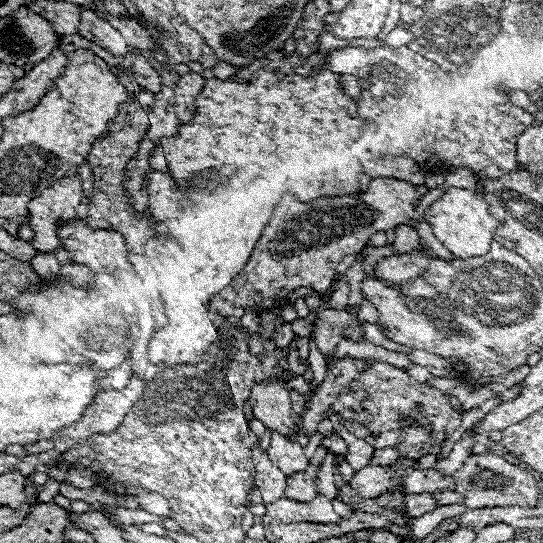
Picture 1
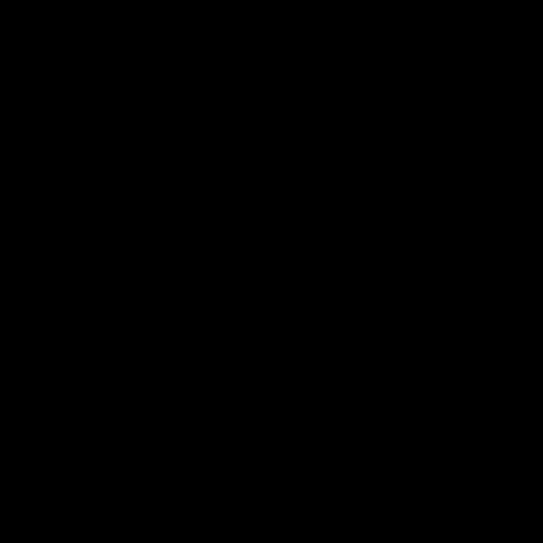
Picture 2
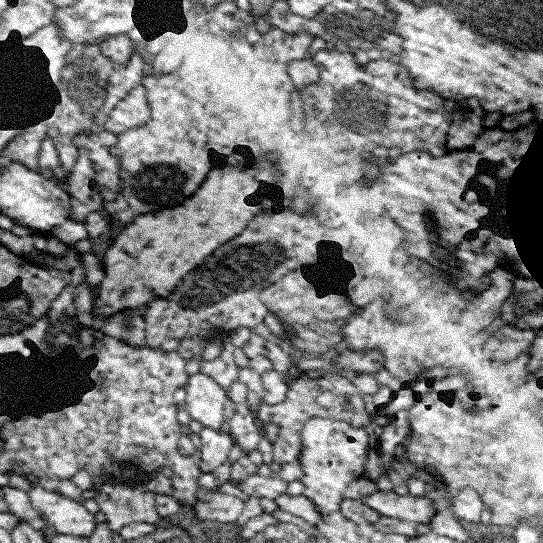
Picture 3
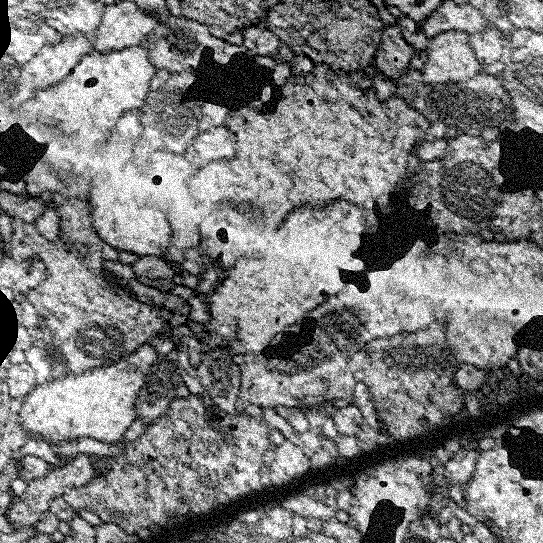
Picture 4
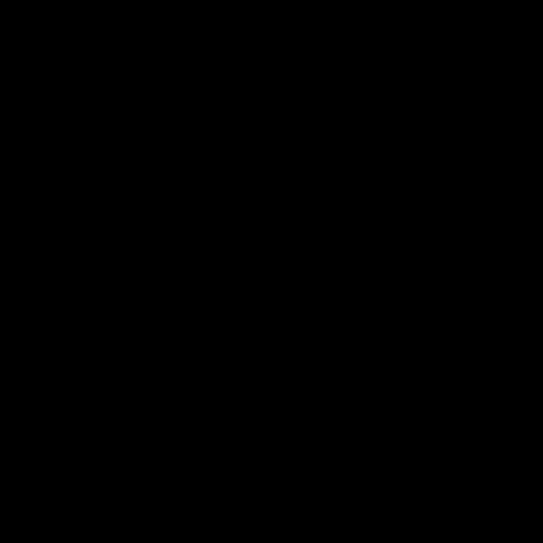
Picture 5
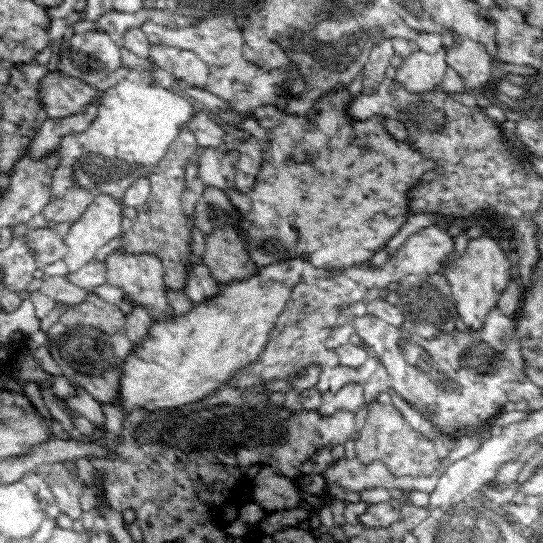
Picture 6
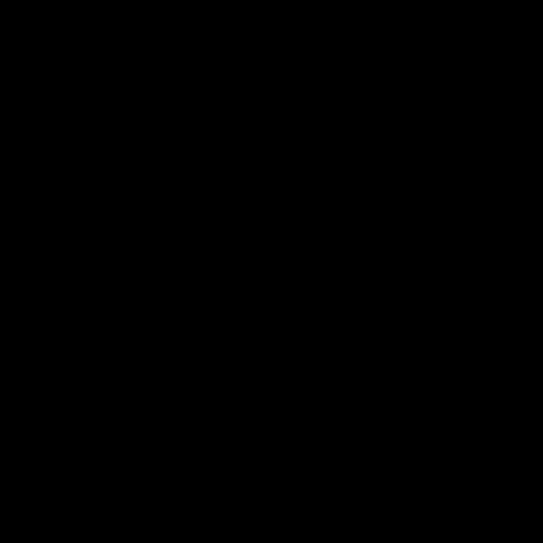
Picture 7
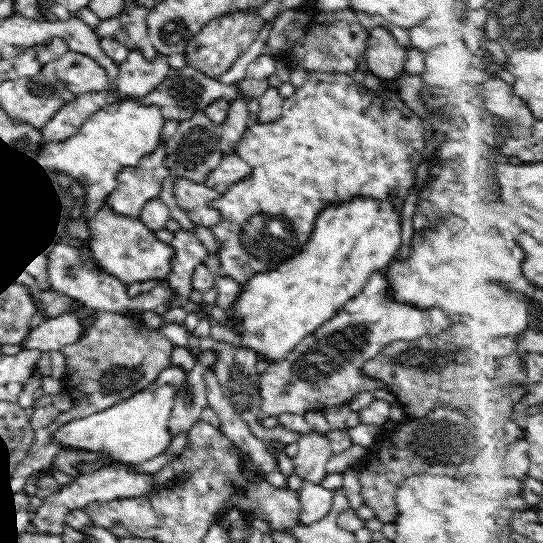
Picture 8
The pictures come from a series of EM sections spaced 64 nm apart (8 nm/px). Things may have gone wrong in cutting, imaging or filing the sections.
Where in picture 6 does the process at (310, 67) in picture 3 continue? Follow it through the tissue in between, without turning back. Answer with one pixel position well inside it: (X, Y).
(396, 129)

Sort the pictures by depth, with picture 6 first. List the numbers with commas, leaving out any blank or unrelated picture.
6, 1, 3, 4, 8

